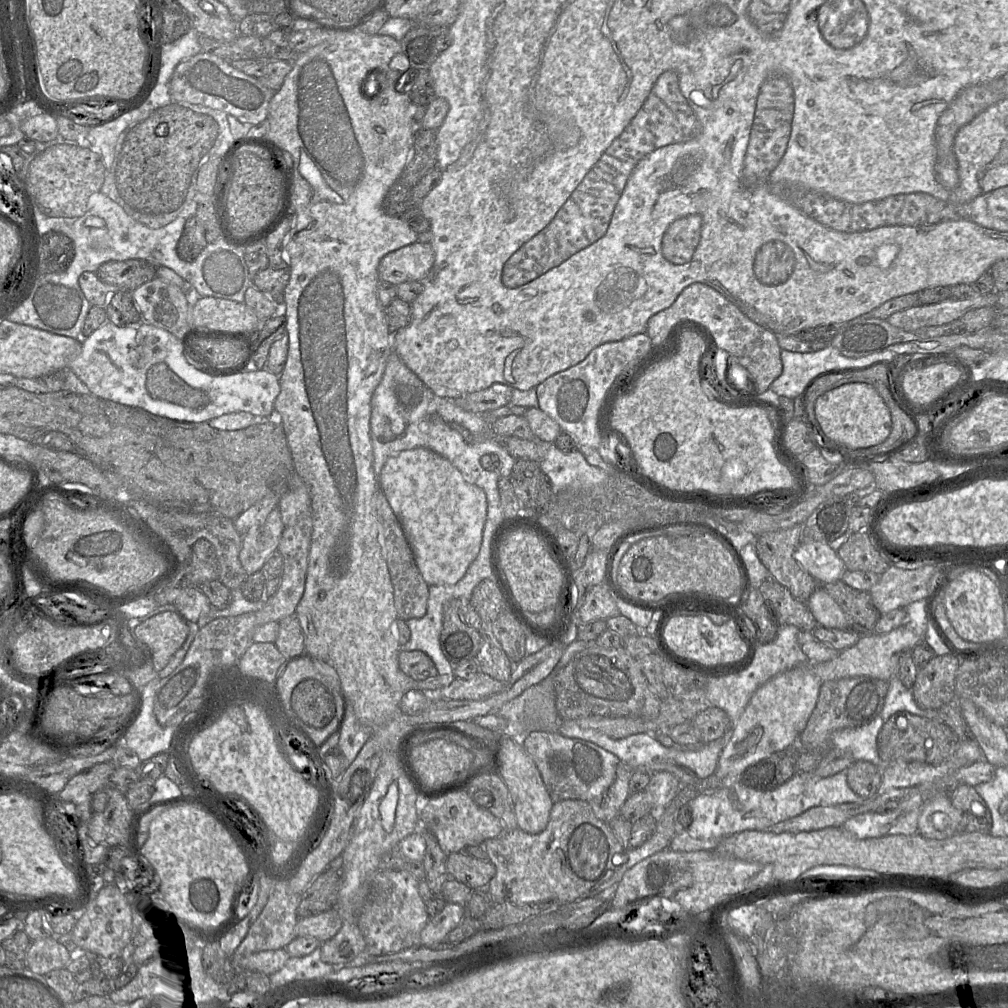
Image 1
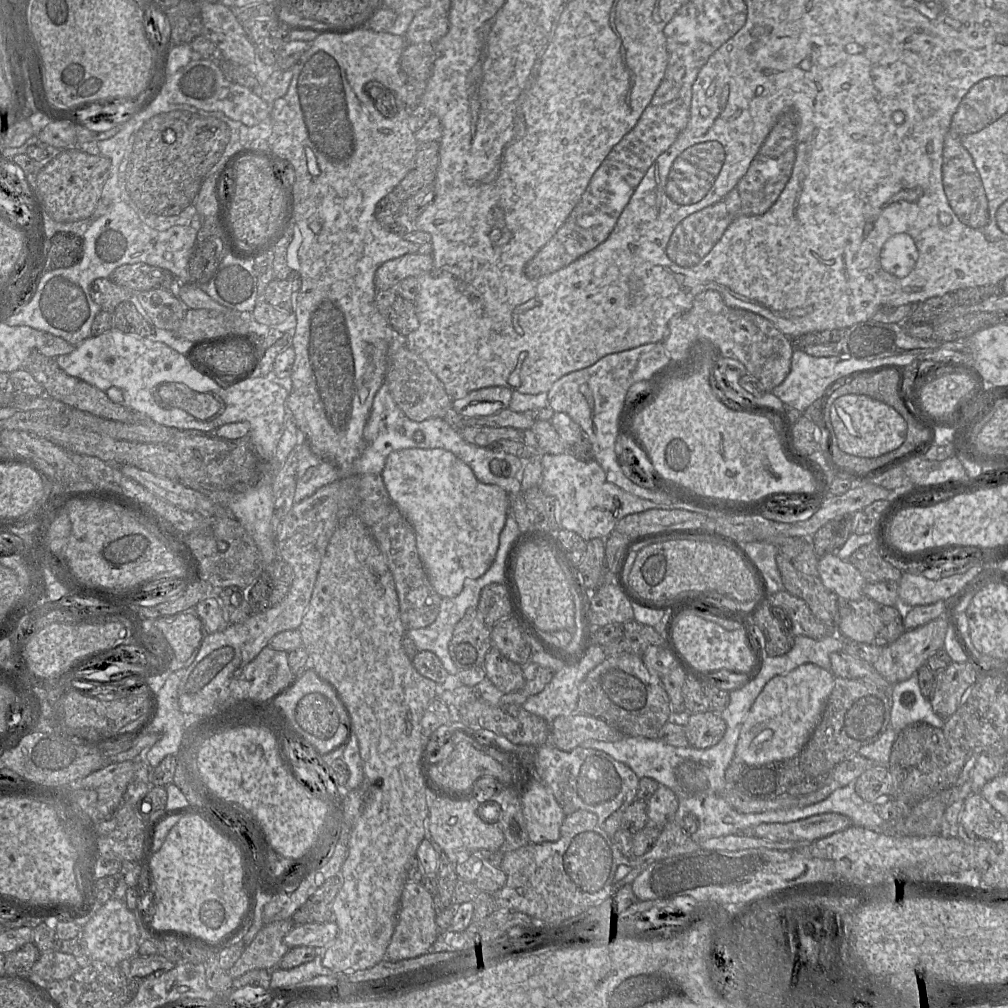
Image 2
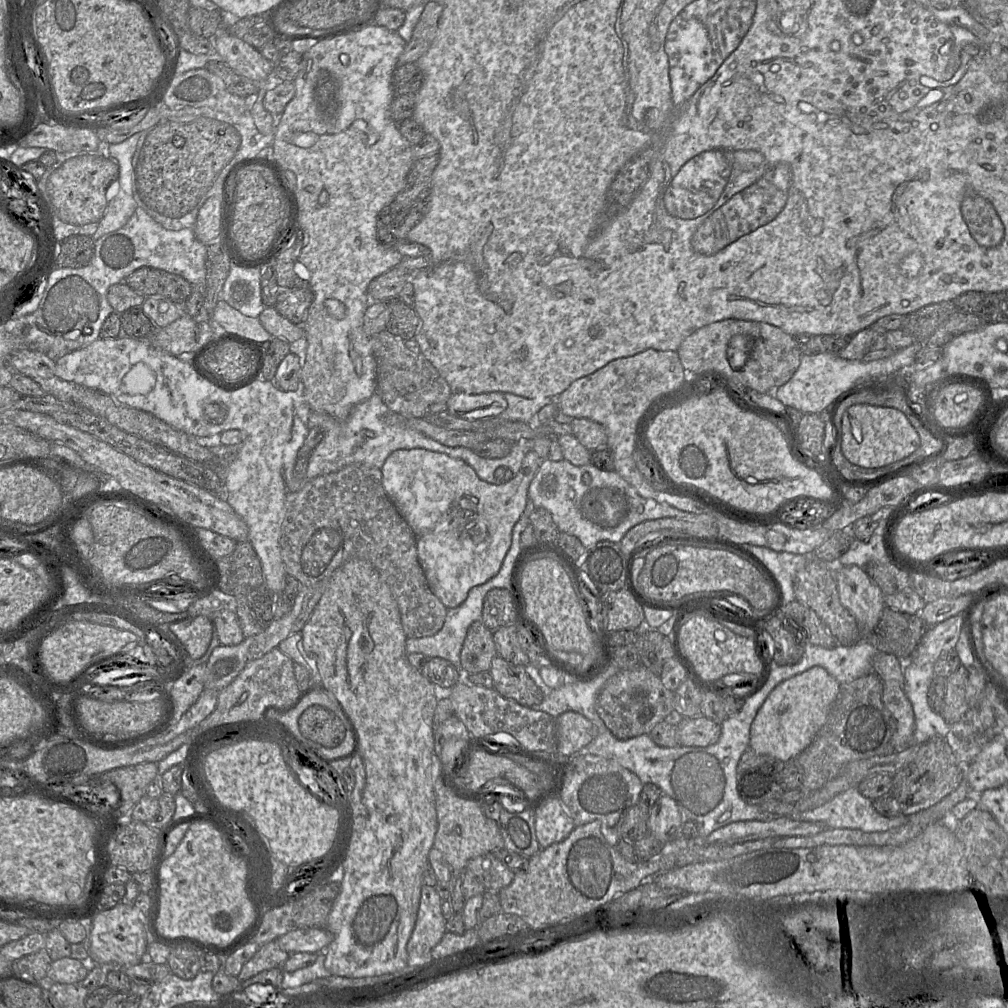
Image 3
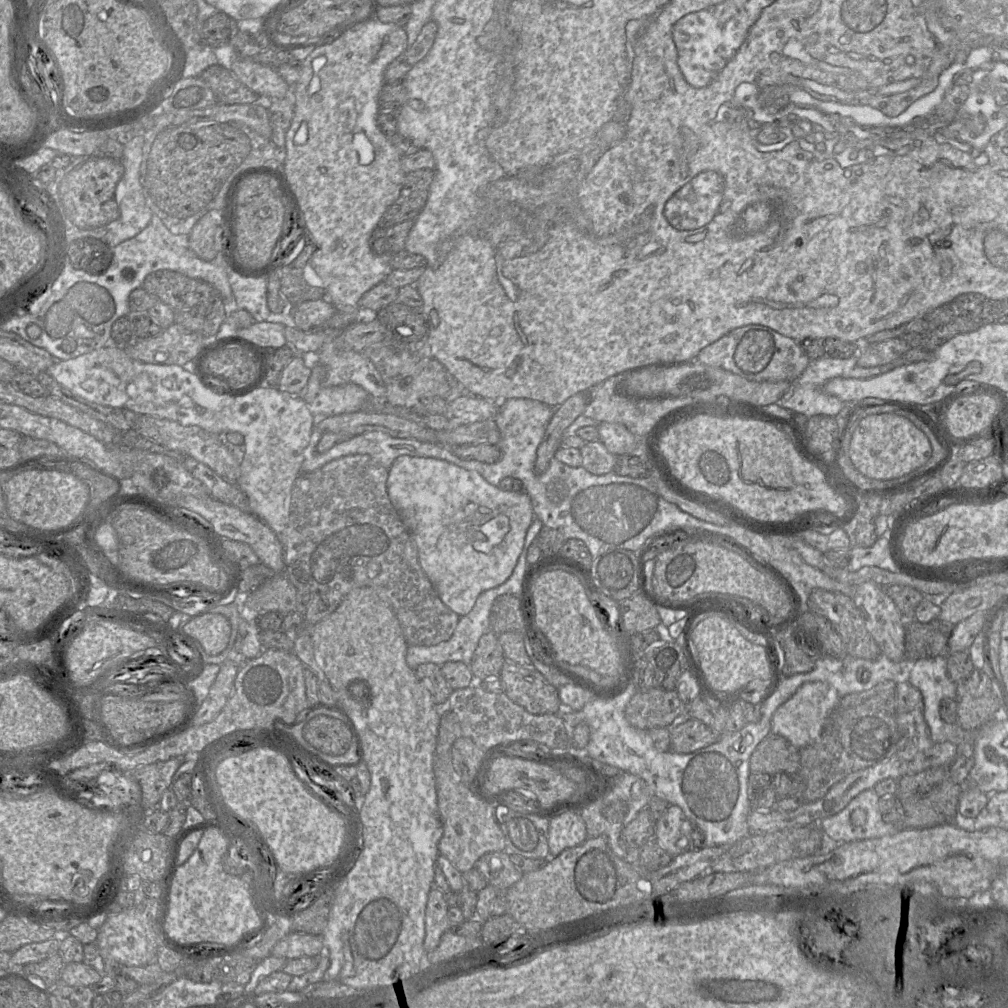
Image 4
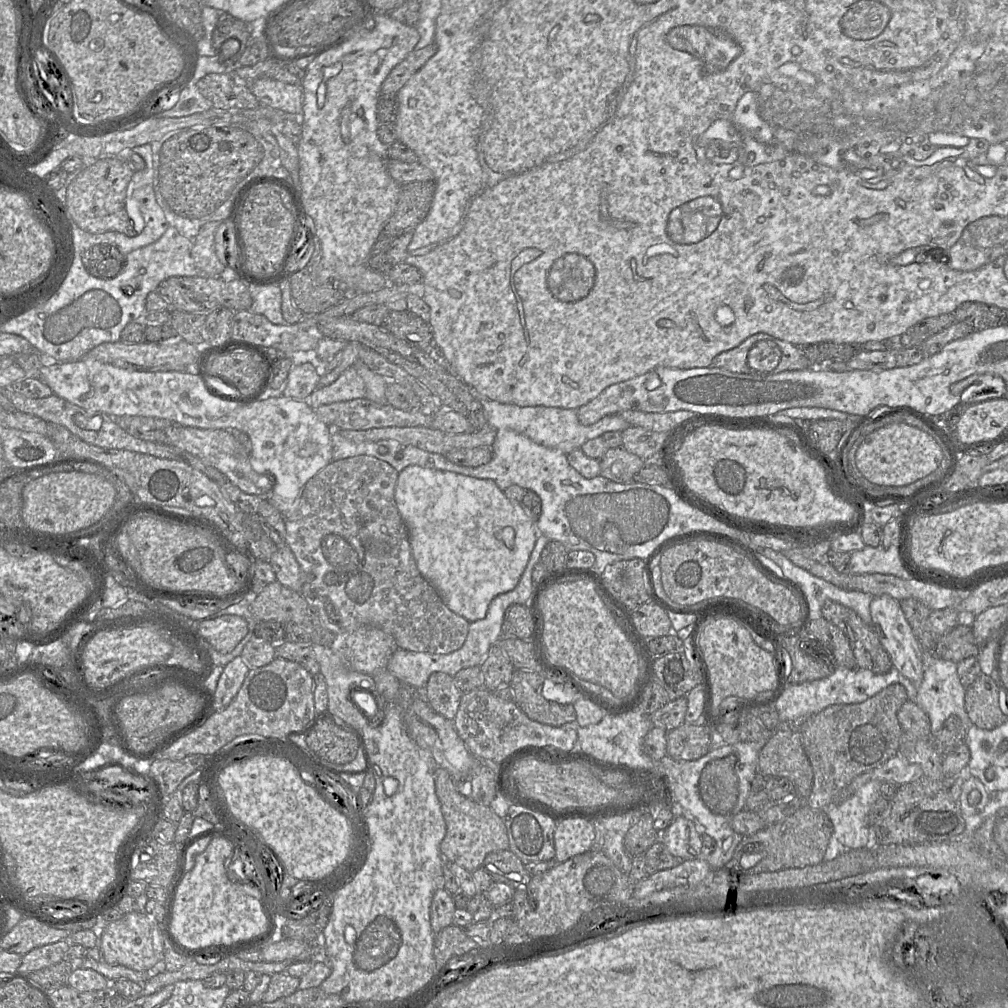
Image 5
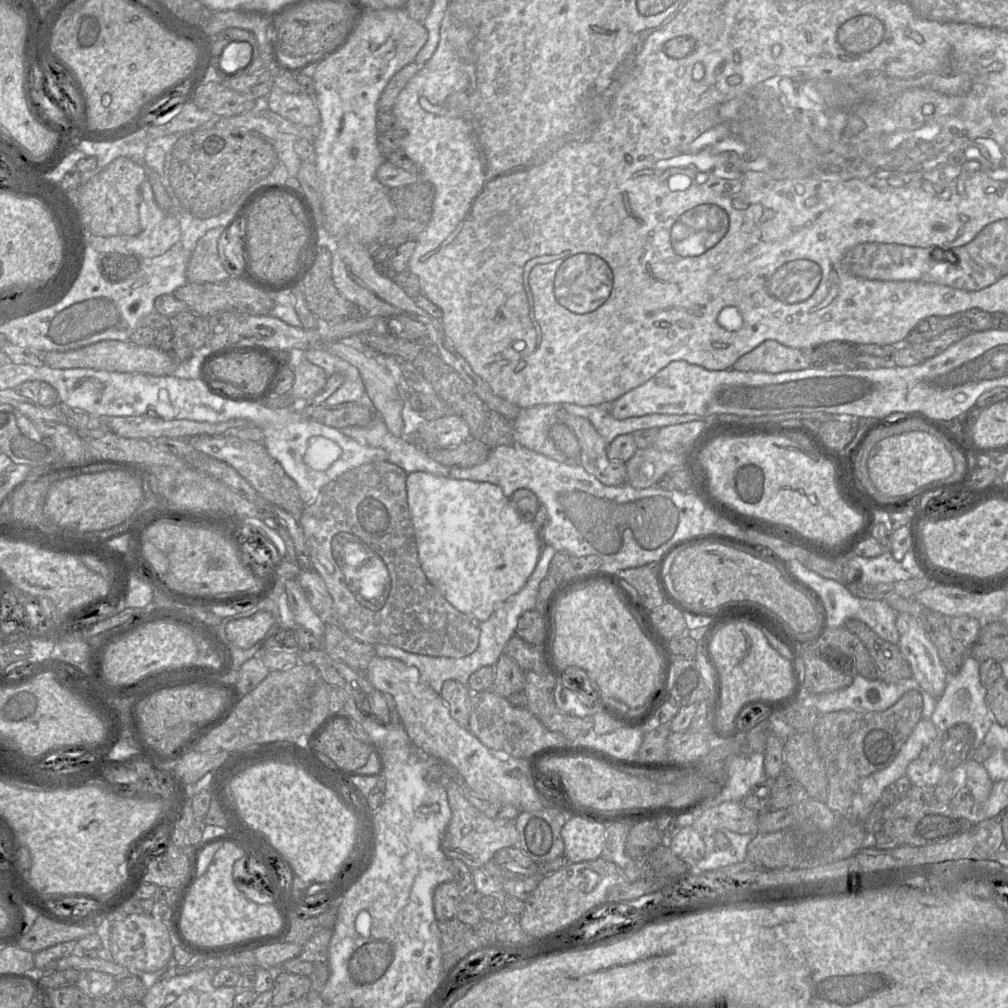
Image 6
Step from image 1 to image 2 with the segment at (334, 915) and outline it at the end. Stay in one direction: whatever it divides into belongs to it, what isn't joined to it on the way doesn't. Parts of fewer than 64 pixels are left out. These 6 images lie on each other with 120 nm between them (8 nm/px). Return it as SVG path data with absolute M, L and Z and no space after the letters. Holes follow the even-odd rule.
M333 920L324 923L305 923L294 925L284 937L284 943L288 948L308 946L324 950L337 935L338 926Z

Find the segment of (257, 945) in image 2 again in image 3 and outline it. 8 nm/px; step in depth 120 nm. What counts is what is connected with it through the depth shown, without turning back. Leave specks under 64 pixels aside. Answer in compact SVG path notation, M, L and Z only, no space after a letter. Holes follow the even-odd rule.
M277 940L271 941L259 947L255 955L244 964L237 977L241 983L264 970L281 967L289 955L280 949Z

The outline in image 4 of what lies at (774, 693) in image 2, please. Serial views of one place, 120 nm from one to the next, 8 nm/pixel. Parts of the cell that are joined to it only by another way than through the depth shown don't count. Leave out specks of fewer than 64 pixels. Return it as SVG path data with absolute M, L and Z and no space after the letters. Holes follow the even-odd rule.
M824 681L805 682L775 710L771 718L771 733L783 736L798 750L812 745L819 740L826 720L839 699L838 691L831 684Z

